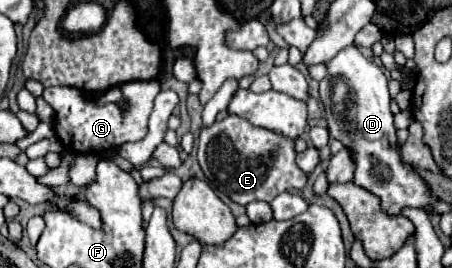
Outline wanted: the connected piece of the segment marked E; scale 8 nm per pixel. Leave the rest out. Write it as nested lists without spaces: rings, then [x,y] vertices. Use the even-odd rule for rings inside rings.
[[[229,115],[223,121],[201,129],[197,155],[209,183],[239,205],[247,205],[251,201],[269,203],[279,193],[289,189],[303,189],[307,183],[307,175],[303,175],[295,163],[293,139],[275,135],[267,129],[251,127],[251,123],[235,115]],[[233,149],[241,159],[233,159]]]

